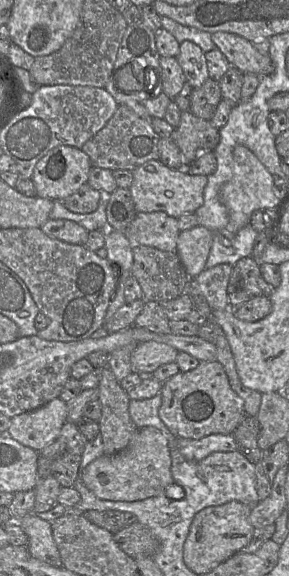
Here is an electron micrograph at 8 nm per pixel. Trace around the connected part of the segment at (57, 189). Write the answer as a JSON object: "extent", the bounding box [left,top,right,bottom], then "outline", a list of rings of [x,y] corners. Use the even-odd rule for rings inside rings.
{"extent":[31,145,91,200],"outline":[[[60,145],[36,163],[31,180],[38,197],[64,200],[87,183],[91,168],[91,160],[83,150]]]}

